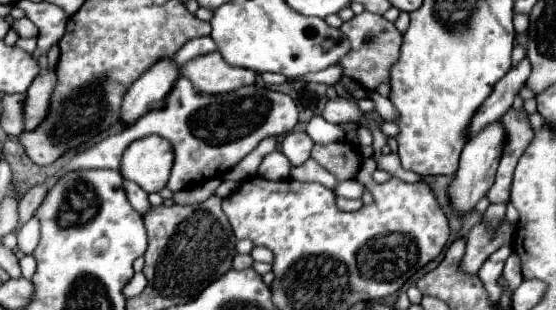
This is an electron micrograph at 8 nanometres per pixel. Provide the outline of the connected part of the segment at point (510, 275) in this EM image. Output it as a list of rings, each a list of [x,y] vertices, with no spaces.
[[[512,252],[505,263],[502,273],[511,292],[514,292],[523,281],[521,271],[521,260],[516,252]]]

